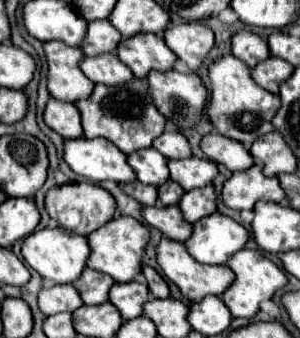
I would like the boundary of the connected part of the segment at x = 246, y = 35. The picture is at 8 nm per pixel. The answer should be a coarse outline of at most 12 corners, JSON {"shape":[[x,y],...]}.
{"shape":[[253,32],[233,36],[233,54],[249,68],[269,58],[269,46]]}

